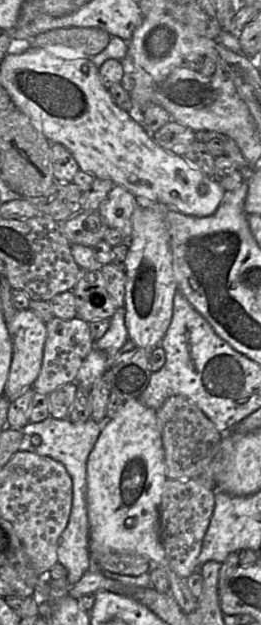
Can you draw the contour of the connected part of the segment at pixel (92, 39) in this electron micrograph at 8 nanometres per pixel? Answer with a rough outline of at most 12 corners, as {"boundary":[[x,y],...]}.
{"boundary":[[66,27],[39,34],[36,48],[68,46],[92,58],[107,47],[100,28]]}

